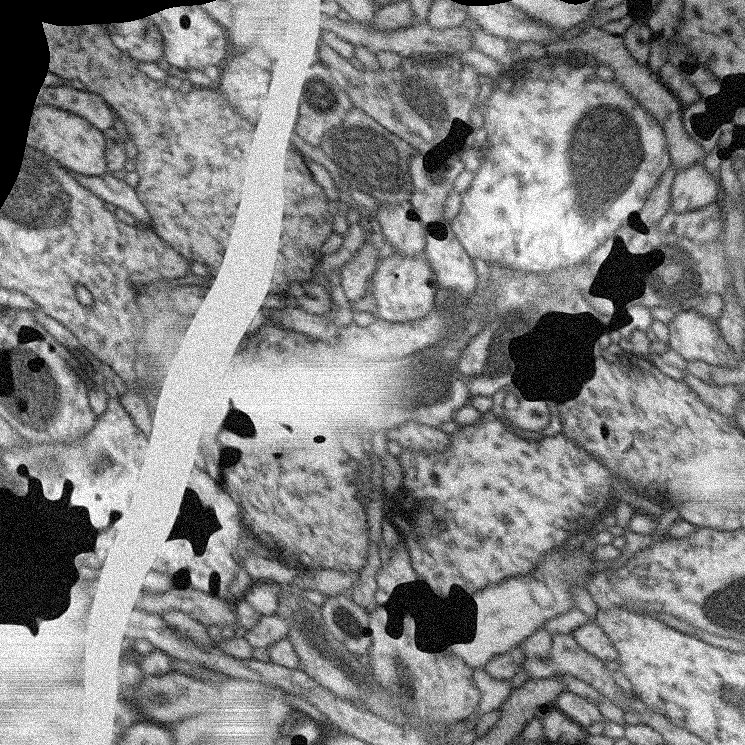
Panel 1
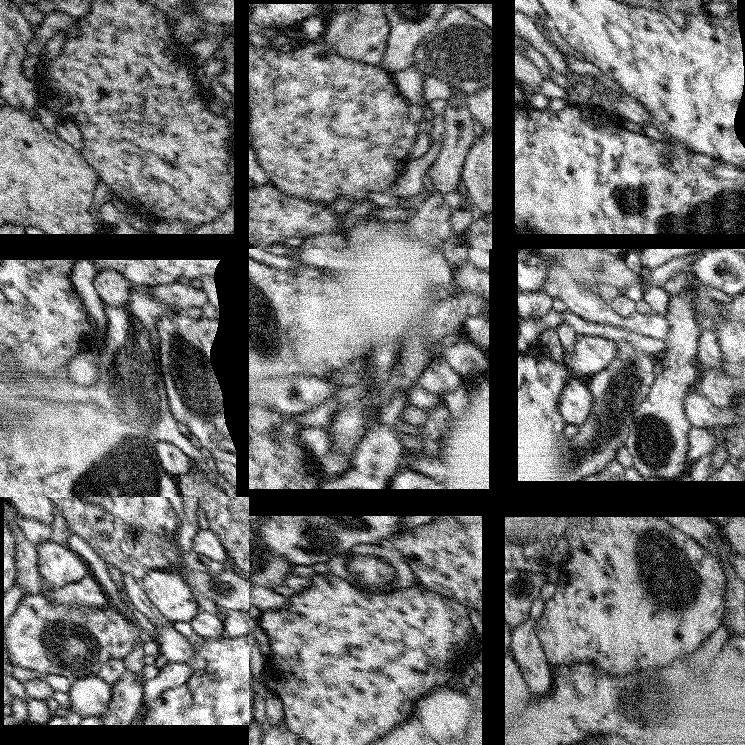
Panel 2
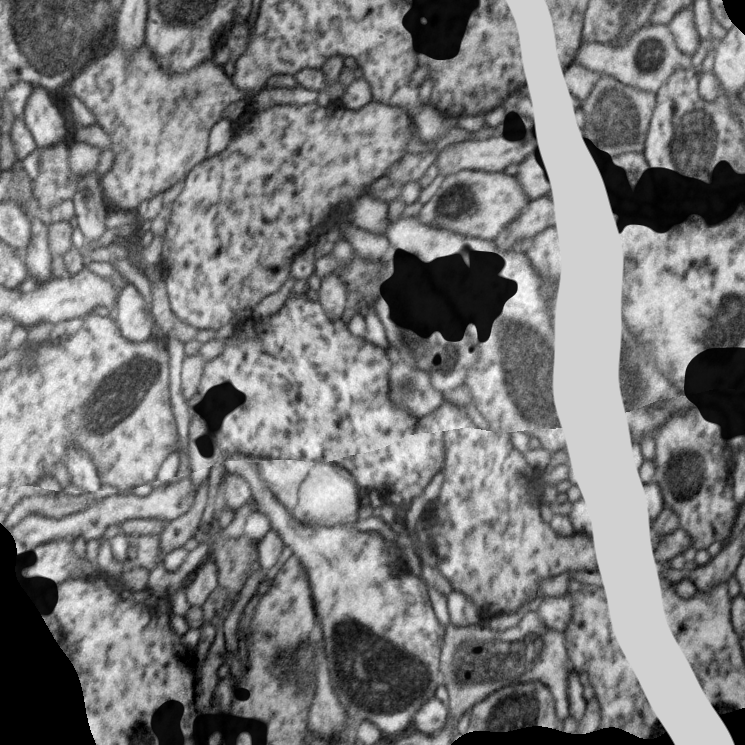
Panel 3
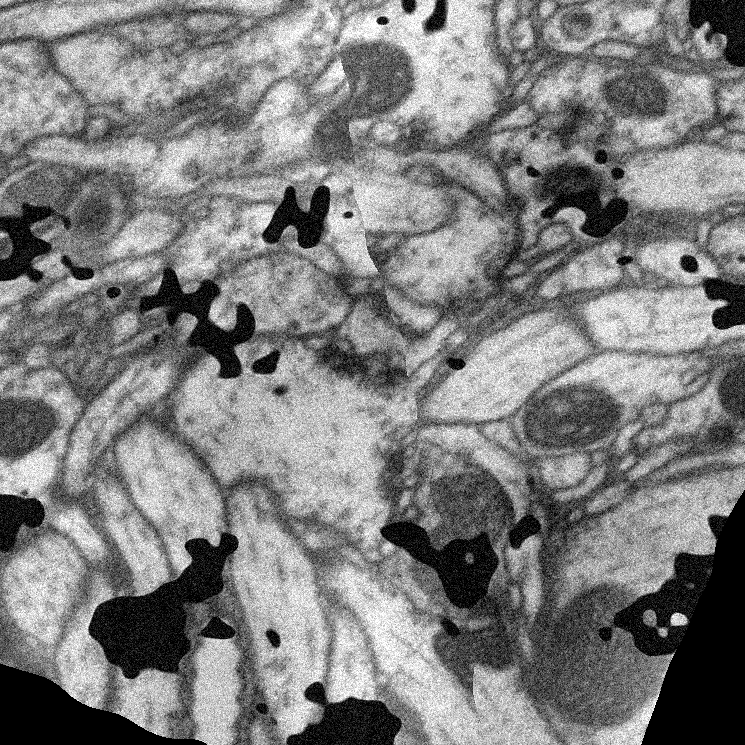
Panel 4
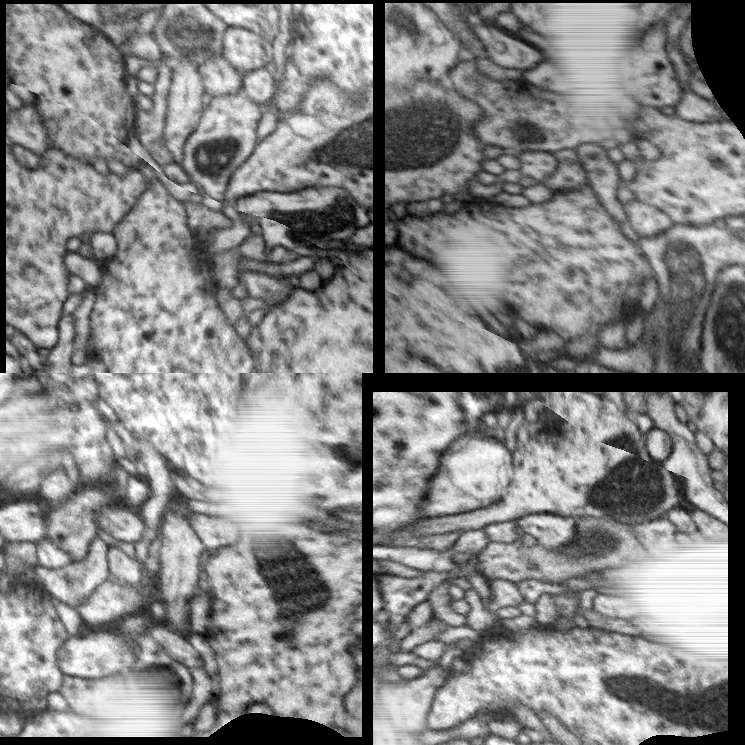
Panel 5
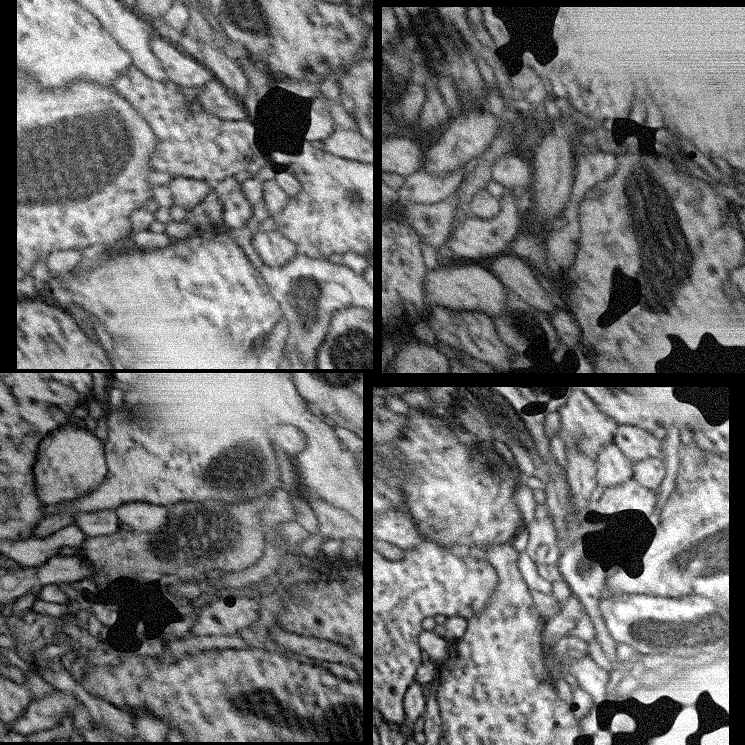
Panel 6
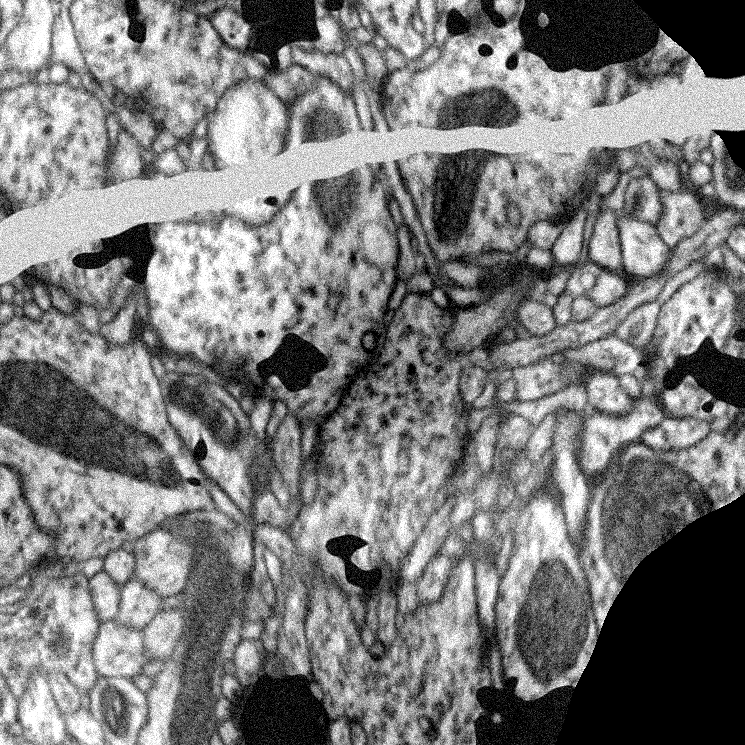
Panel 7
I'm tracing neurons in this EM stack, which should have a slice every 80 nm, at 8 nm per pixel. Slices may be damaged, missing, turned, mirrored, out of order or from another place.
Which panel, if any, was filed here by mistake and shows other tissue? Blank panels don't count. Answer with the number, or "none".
4

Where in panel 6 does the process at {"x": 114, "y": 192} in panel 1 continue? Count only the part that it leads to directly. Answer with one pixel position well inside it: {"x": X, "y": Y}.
{"x": 393, "y": 526}

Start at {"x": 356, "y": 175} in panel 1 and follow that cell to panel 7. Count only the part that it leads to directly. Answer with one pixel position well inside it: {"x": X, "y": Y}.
{"x": 118, "y": 654}

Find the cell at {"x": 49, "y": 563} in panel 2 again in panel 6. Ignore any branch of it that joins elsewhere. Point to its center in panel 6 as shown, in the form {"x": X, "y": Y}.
{"x": 181, "y": 69}

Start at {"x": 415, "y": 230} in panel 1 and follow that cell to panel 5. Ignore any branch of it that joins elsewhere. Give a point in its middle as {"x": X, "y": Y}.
{"x": 220, "y": 78}

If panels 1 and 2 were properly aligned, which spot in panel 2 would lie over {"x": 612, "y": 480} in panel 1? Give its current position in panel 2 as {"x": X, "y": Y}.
{"x": 469, "y": 627}

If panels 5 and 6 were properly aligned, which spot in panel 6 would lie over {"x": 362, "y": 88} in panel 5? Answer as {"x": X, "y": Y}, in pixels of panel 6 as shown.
{"x": 25, "y": 100}

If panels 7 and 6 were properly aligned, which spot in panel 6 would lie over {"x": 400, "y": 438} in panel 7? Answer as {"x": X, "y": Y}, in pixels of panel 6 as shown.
{"x": 501, "y": 744}

